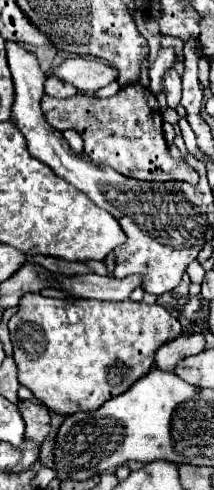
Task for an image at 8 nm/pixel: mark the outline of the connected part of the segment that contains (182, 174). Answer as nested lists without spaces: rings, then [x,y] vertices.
[[[138,82],[120,88],[120,92],[110,98],[96,98],[84,94],[74,94],[64,99],[43,96],[41,110],[52,128],[60,132],[72,128],[82,134],[84,152],[96,164],[110,166],[116,172],[138,180],[186,180],[190,184],[198,182],[198,174],[194,168],[170,156],[168,144],[164,140],[158,100],[152,92],[148,92],[148,88]]]

